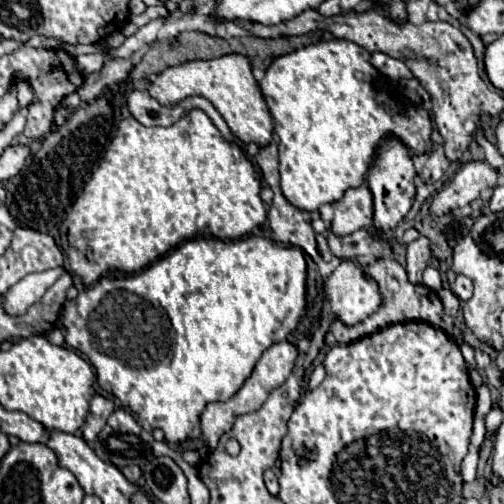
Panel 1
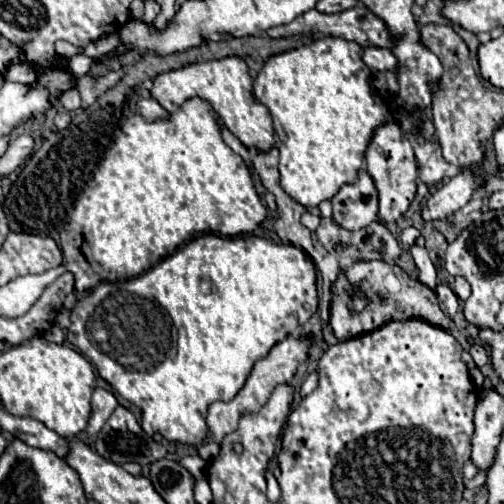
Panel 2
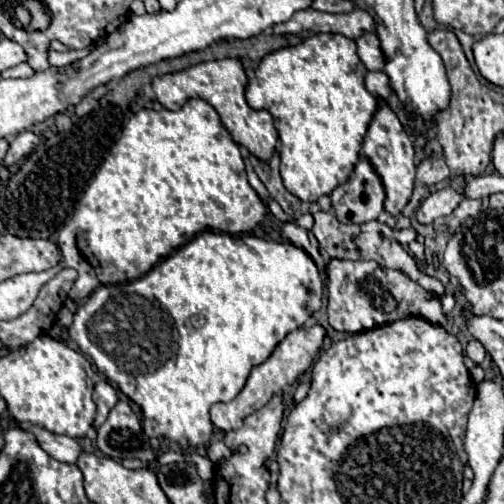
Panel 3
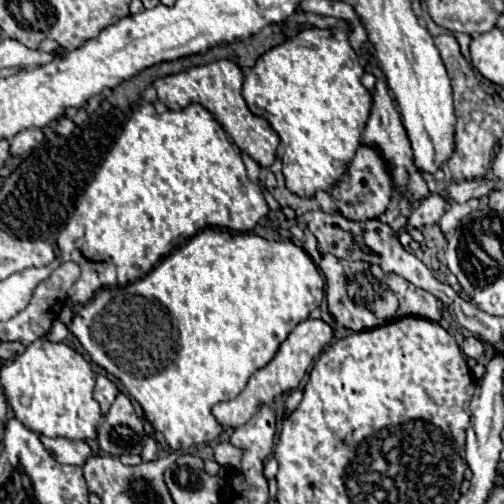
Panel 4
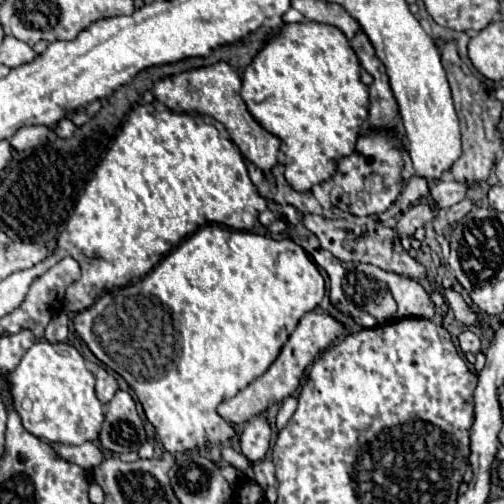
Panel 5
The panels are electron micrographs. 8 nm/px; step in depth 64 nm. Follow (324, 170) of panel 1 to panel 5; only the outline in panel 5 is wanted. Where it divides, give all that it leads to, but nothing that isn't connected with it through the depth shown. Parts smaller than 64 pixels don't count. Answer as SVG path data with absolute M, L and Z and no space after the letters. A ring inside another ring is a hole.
M318 22L286 24L286 26L282 28L282 32L280 32L276 38L272 38L272 40L256 54L256 58L252 60L252 64L246 68L246 72L244 72L244 76L242 76L242 90L240 90L240 96L242 96L242 100L246 102L250 114L252 114L268 132L272 132L274 136L278 136L278 138L282 140L280 150L286 154L286 162L284 162L286 172L284 172L284 176L286 176L288 184L290 184L296 192L310 192L314 184L322 184L322 182L330 180L330 178L334 176L334 172L336 172L336 158L340 158L340 156L350 156L350 154L354 152L356 140L358 140L358 136L360 136L360 132L362 132L362 126L364 126L364 122L366 122L366 118L368 118L368 86L364 86L364 84L360 82L360 70L362 70L362 68L360 68L358 56L356 56L356 52L352 50L350 42L346 40L344 32L342 32L340 28L336 28L336 26L318 24Z

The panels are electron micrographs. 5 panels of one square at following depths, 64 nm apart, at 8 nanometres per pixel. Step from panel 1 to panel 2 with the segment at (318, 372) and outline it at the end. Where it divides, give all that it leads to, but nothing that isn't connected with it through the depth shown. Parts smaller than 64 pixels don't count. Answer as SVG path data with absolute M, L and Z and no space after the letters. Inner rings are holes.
M315 370L314 372L308 375L306 380L302 384L299 391L300 395L302 397L305 397L306 395L313 392L318 386L318 382L319 382L319 375L318 375L318 372Z

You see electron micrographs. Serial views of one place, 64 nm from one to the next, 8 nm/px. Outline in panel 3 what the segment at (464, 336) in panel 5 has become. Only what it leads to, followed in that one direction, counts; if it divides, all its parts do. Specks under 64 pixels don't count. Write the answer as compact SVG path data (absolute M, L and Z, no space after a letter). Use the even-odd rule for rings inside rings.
M472 340L472 342L468 344L466 354L468 354L476 364L482 364L484 358L486 358L486 350L484 350L484 346L482 346L478 340Z

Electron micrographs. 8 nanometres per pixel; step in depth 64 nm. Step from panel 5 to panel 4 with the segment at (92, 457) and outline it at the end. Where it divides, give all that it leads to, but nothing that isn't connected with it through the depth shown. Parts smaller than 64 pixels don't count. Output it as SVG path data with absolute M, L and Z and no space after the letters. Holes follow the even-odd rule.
M40 434L40 442L46 450L60 462L60 464L84 464L84 460L92 454L90 446L82 440L68 440L68 438L48 438Z

